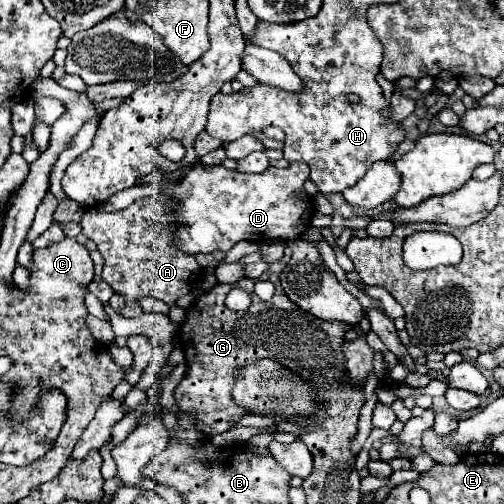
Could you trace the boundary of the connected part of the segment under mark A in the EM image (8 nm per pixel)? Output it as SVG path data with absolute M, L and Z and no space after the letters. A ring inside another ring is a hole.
M149 196L133 202L131 206L119 212L87 210L81 218L83 234L97 244L97 250L105 258L103 280L115 292L125 296L125 308L121 314L127 318L135 318L143 314L143 308L137 304L137 300L146 296L159 298L167 306L173 306L179 296L189 294L189 290L201 276L201 266L197 264L195 256L183 254L175 250L175 246L171 246L169 226L175 224L177 220L169 218L169 210L171 210L169 198ZM155 224L163 226L161 234L147 234L147 230L151 230ZM143 260L147 260L147 266L141 266Z

